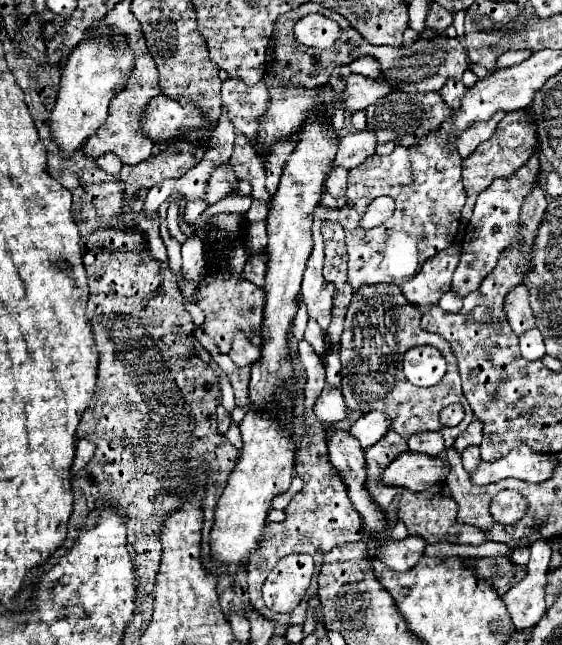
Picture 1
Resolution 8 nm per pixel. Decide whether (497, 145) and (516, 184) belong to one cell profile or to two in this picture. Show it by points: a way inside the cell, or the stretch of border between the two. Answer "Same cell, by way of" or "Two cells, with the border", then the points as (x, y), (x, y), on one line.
Two cells, with the border (464, 224), (470, 221), (478, 196), (496, 178), (510, 177), (520, 166), (531, 160), (532, 156), (539, 153)

